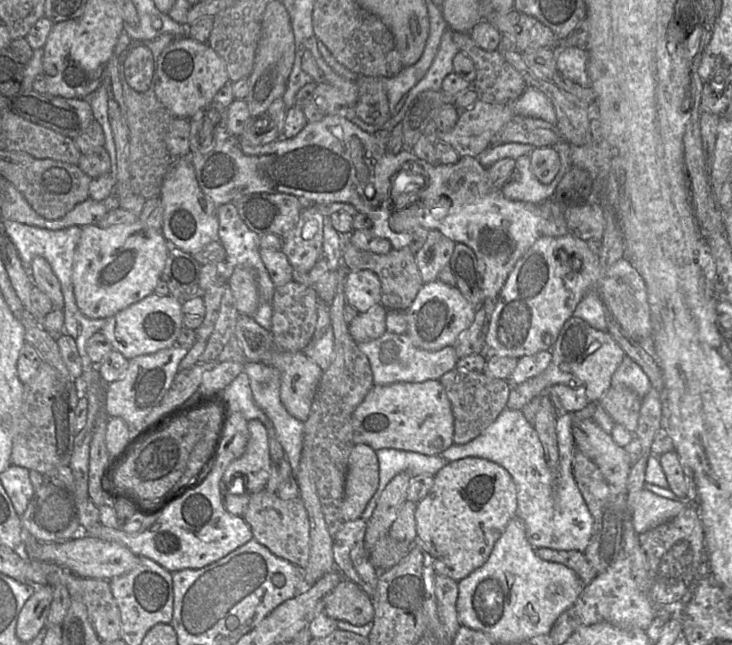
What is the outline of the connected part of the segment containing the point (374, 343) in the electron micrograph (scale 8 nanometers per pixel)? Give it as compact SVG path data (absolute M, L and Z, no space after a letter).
M386 331L377 339L357 344L369 359L373 374L373 384L378 386L396 382L418 383L427 380L439 380L445 373L456 368L458 362L453 346L446 346L437 351L420 349L412 343L406 334Z

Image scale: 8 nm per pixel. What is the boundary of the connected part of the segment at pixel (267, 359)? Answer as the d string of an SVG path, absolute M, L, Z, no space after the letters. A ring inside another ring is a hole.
M240 314L235 336L238 339L247 361L262 363L277 369L280 373L280 400L287 412L301 422L305 422L322 377L322 369L303 351L289 352L278 349L270 331L262 328L253 317Z

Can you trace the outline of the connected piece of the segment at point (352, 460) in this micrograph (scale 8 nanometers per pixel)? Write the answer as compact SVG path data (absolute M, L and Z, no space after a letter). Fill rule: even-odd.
M356 444L349 456L345 495L341 507L344 522L360 519L379 484L379 463L375 450Z

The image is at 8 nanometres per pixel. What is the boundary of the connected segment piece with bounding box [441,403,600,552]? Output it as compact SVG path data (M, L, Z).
M589 403L582 410L574 413L559 413L556 423L559 469L556 474L552 473L550 470L540 438L533 426L523 415L523 412L521 410L513 410L507 407L479 436L463 445L452 444L448 449L441 453L441 456L447 462L454 462L467 457L476 457L487 459L502 466L510 473L515 482L517 489L516 516L523 521L527 540L531 546L534 549L550 548L561 551L577 550L584 552L592 536L594 519L574 477L573 461L576 444L573 436L573 425L575 420L593 418L597 405L600 404Z

